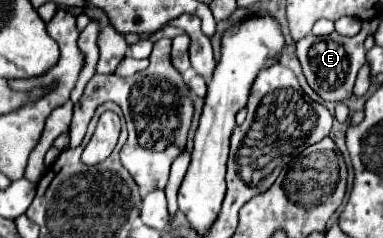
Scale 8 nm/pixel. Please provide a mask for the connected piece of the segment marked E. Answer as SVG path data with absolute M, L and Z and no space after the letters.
M361 31L355 37L343 37L339 33L331 33L327 37L307 35L301 41L297 41L297 59L303 67L303 75L311 85L311 89L323 101L345 101L353 93L355 77L365 63L365 49L363 49L365 37L367 31Z

